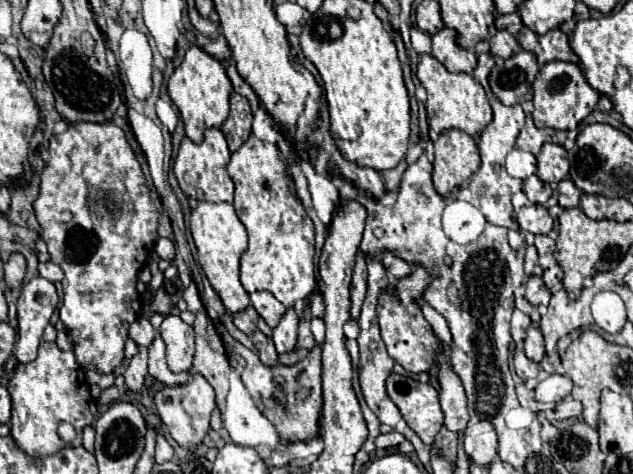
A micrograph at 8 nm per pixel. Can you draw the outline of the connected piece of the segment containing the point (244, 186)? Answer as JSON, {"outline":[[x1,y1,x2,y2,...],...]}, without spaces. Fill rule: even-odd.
{"outline":[[251,135,239,151,231,155,231,161,227,165,227,171,235,183,235,201,233,207,237,211,237,217,247,229,249,235,249,247,241,257,241,283,247,293,253,291,269,291,273,293,285,307,295,307,297,303,305,301,317,281,315,281,315,227,313,221,309,219,303,201,299,199,295,191,293,177,289,173,287,163,281,159,281,153,277,145,263,143,255,135]]}

